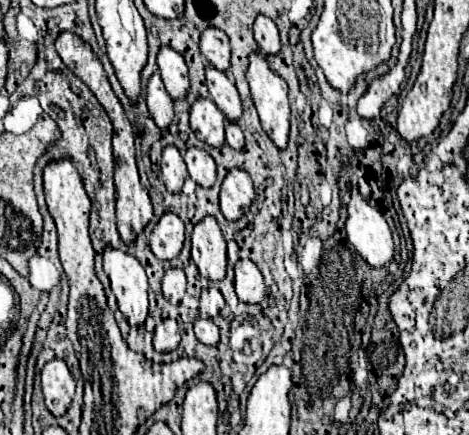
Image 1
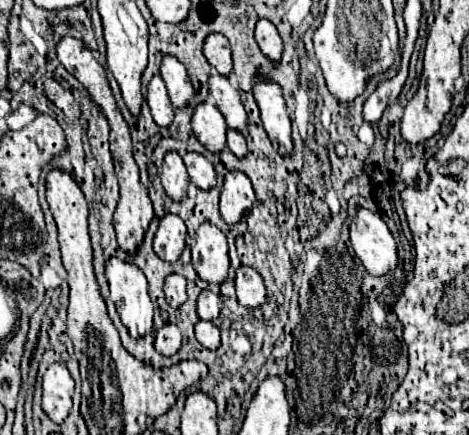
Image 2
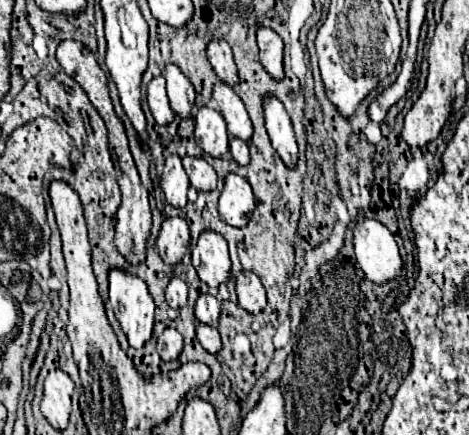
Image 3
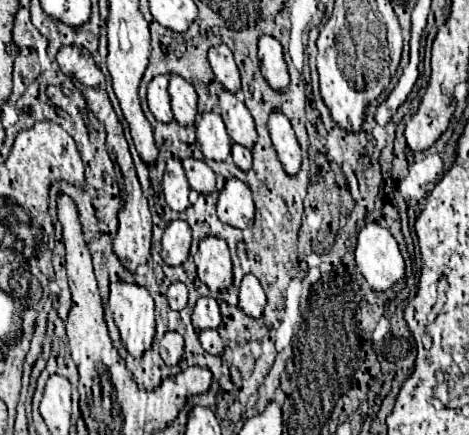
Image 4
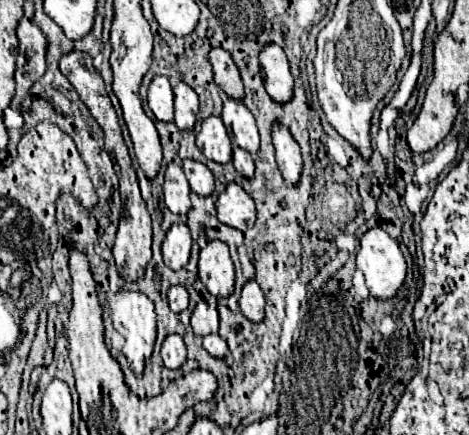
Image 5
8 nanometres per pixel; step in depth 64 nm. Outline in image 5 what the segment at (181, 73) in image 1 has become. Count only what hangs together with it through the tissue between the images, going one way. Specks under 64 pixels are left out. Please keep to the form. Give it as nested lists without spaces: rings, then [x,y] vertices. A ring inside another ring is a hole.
[[[178,82],[174,88],[174,122],[180,130],[192,130],[198,116],[198,94],[184,82]]]

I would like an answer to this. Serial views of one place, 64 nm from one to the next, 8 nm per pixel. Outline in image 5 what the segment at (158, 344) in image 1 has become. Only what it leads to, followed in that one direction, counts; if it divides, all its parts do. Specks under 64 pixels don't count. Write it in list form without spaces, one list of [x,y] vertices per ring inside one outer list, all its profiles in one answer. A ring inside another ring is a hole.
[[[168,334],[166,340],[162,342],[162,360],[164,366],[170,370],[176,370],[184,364],[186,360],[186,346],[180,334]]]

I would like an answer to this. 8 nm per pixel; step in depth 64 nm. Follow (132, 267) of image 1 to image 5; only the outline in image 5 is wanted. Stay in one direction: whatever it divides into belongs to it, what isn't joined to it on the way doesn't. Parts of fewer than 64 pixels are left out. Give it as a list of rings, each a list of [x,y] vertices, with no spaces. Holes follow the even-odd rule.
[[[118,290],[110,298],[110,312],[112,312],[112,324],[126,340],[122,352],[130,362],[130,368],[136,372],[136,376],[142,374],[146,358],[150,358],[154,340],[156,340],[156,312],[152,300],[144,296],[144,292],[132,292],[132,290]]]

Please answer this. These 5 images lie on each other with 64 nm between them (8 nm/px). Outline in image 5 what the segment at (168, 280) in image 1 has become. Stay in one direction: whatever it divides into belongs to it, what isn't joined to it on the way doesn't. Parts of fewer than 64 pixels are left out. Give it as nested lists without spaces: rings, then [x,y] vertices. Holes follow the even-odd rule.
[[[172,286],[168,290],[168,302],[172,312],[182,312],[188,308],[188,290],[184,286]]]

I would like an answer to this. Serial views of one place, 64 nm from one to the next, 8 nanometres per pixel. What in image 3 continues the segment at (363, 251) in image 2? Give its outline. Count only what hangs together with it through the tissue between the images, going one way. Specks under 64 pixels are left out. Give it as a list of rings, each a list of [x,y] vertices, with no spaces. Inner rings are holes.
[[[358,218],[354,226],[354,250],[366,278],[376,284],[388,282],[402,268],[392,232],[376,218]]]

